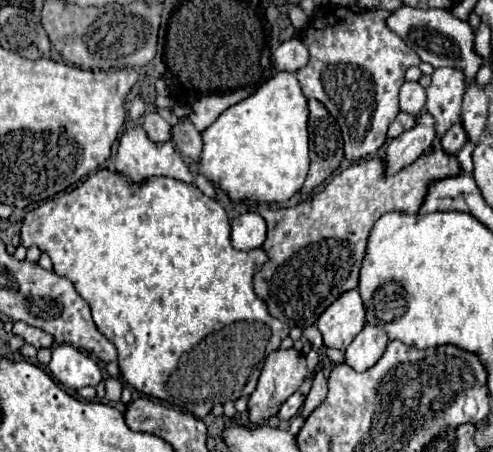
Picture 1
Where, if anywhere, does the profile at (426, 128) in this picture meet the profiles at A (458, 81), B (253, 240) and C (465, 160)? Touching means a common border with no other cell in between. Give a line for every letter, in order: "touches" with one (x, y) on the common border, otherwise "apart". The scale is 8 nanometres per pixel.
A: touches (434, 128)
B: apart
C: apart

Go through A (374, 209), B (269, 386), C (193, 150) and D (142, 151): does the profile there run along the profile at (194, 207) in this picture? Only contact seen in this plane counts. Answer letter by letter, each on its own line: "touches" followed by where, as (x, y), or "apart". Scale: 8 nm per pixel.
A: touches (260, 298)
B: touches (271, 352)
C: apart
D: touches (153, 176)

